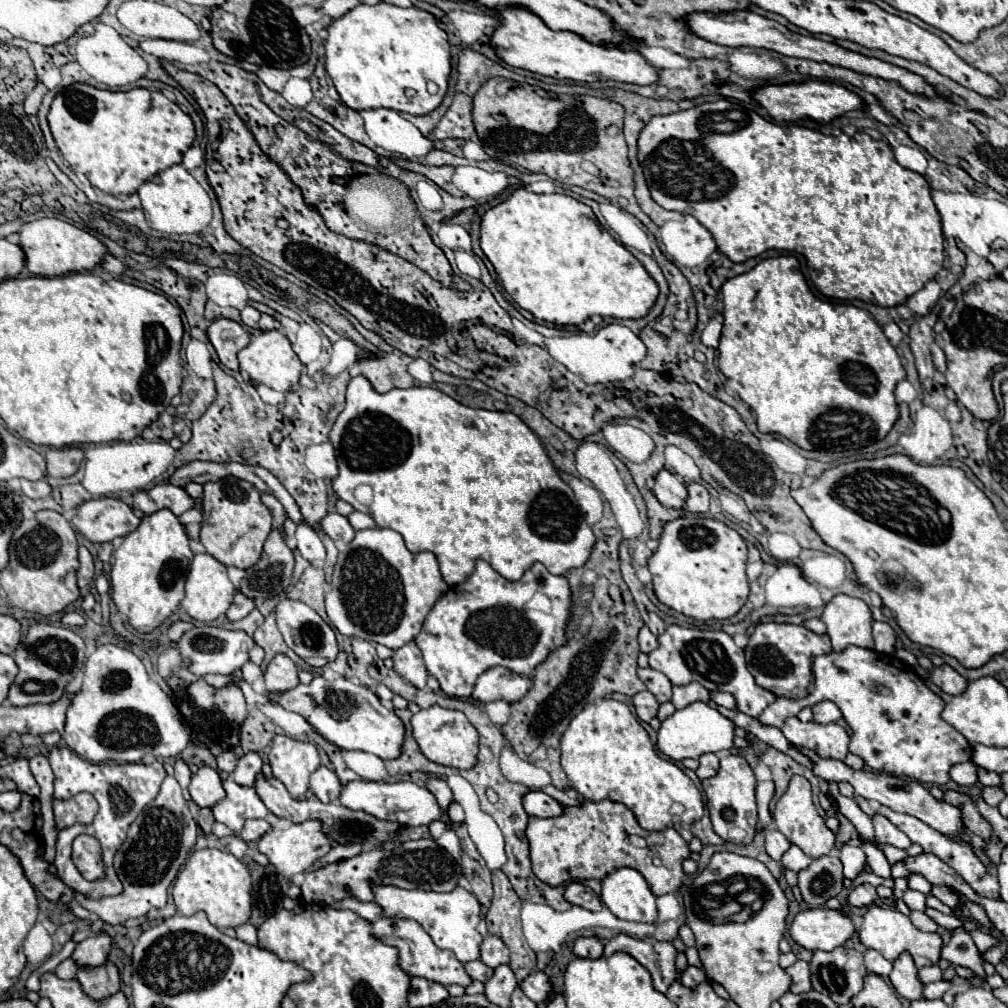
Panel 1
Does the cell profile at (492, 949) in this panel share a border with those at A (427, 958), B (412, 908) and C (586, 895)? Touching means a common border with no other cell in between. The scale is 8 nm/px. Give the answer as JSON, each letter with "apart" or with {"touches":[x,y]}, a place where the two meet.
{"A":"apart","B":{"touches":[480,945]},"C":"apart"}

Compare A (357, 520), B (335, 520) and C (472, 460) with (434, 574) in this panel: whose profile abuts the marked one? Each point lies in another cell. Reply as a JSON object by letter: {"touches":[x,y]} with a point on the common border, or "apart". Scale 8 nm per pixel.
{"A":{"touches":[366,528]},"B":{"touches":[351,540]},"C":{"touches":[418,551]}}

